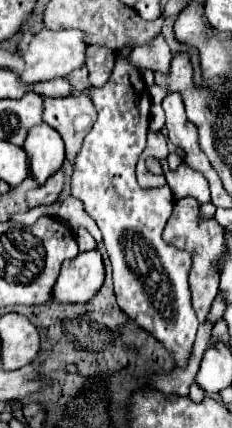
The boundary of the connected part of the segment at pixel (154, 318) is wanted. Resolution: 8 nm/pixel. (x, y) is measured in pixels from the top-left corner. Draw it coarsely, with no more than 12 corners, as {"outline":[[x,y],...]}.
{"outline":[[116,56],[70,192],[102,232],[114,294],[188,366],[192,256],[162,240],[168,188],[140,188],[150,94]]}

